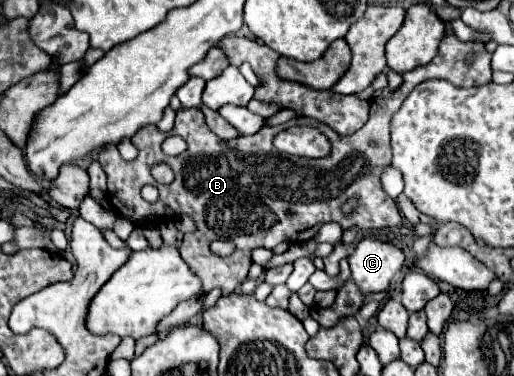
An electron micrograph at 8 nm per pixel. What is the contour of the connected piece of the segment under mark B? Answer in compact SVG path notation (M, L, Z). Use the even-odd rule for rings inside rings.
M454 34L444 36L440 42L440 50L436 54L436 58L424 66L414 68L412 72L402 74L404 82L398 90L388 90L384 88L380 96L376 96L372 100L370 106L370 120L352 136L338 136L332 128L326 128L324 124L320 126L320 132L330 140L332 144L332 152L324 158L302 158L302 156L290 156L290 154L282 154L276 150L276 146L272 144L274 136L280 130L286 130L290 126L298 126L298 124L316 124L316 120L304 118L304 116L296 116L292 120L288 120L282 126L264 126L260 128L254 136L248 136L248 152L240 150L238 140L230 140L224 142L220 140L204 122L204 116L200 112L200 108L182 108L176 112L176 124L170 132L162 132L156 126L146 126L142 128L142 132L136 132L132 138L132 144L138 148L138 156L132 162L122 160L122 156L118 154L118 148L104 148L100 152L100 164L108 176L108 202L114 208L114 212L126 220L130 220L134 226L146 226L146 224L158 224L164 220L176 220L178 216L190 216L196 224L196 232L188 232L184 234L182 240L182 258L186 264L190 264L190 270L202 280L202 292L208 294L214 288L222 290L222 296L228 296L232 292L236 292L236 288L244 282L248 268L252 264L252 250L254 248L274 248L280 242L290 242L290 244L304 244L308 240L312 240L318 232L318 228L326 222L338 222L344 230L358 226L358 228L386 228L386 226L400 226L402 218L400 218L400 210L396 206L396 200L390 198L380 182L380 174L384 172L384 166L390 166L392 160L392 148L390 148L390 120L392 116L398 112L398 108L402 106L402 102L406 100L406 96L412 92L412 88L424 80L430 78L446 78L448 82L456 84L458 88L470 88L470 86L484 86L490 82L490 54L484 52L484 44L468 44L468 42L460 42ZM468 52L478 52L478 58L474 64L466 64L466 54ZM166 136L180 136L186 140L188 150L182 152L180 156L166 156L160 150L160 144ZM154 164L168 164L174 170L176 180L172 184L158 184L150 170ZM144 184L154 184L160 192L158 202L150 204L140 196L140 188ZM356 198L356 206L350 214L344 214L342 208L344 204ZM212 240L232 240L236 242L236 252L228 258L220 258L216 254L210 252L210 242Z

